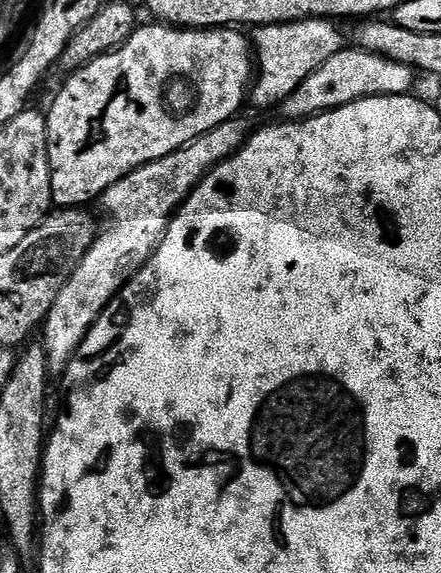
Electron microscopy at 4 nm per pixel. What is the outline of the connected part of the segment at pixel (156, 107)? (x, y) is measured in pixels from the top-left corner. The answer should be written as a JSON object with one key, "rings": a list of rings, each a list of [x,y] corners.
{"rings":[[[153,25],[157,27],[138,26],[133,32],[133,36],[113,51],[106,55],[100,55],[95,61],[91,61],[83,69],[72,72],[69,79],[61,87],[61,92],[53,99],[53,104],[47,110],[49,121],[49,164],[51,165],[51,189],[53,190],[53,202],[61,209],[77,209],[82,205],[89,205],[92,201],[100,200],[105,194],[105,190],[115,181],[127,177],[135,169],[147,165],[151,161],[159,161],[175,149],[195,141],[203,133],[223,125],[229,119],[238,114],[237,111],[244,103],[247,103],[247,96],[251,91],[251,80],[255,75],[255,51],[251,46],[250,40],[245,39],[240,30],[237,29],[186,29],[184,27],[175,27],[172,25]]]}

